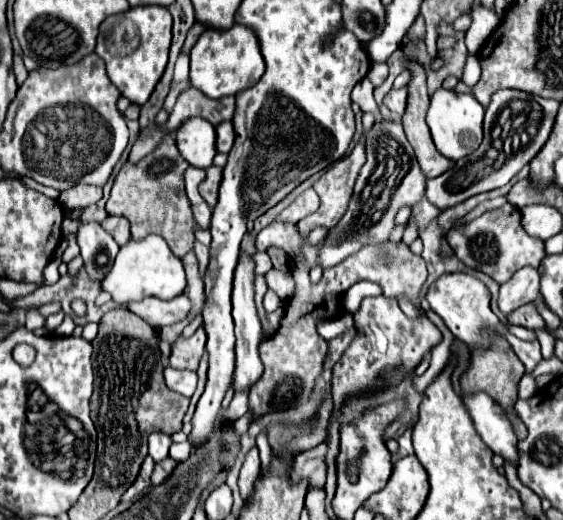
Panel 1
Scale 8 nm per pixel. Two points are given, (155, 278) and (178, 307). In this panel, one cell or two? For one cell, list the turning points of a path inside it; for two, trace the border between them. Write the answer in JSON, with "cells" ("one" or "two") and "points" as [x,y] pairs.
{"cells":"two","points":[[127,306],[130,303],[141,301],[146,297],[157,297],[161,300],[170,300],[185,292]]}

